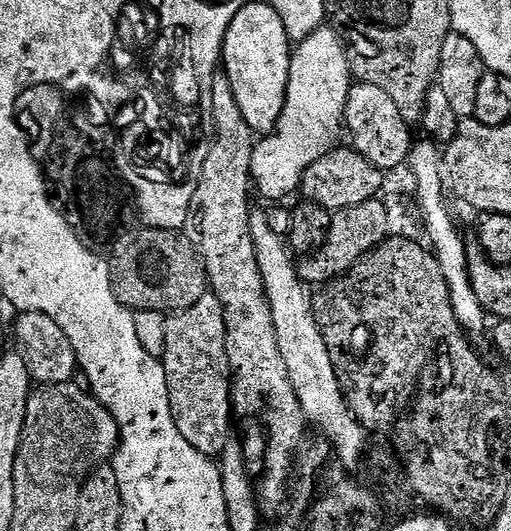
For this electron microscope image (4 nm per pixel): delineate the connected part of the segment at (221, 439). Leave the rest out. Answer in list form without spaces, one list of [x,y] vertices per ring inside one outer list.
[[[212,293],[205,294],[199,301],[196,301],[195,305],[191,305],[190,308],[172,312],[166,318],[166,349],[163,362],[165,372],[167,373],[167,389],[169,390],[169,400],[171,401],[171,417],[175,417],[175,425],[178,427],[179,433],[183,433],[184,439],[194,449],[199,449],[199,453],[210,457],[220,457],[224,452],[224,447],[231,440],[229,422],[234,422],[235,412],[233,410],[233,372],[229,365],[229,358],[227,357],[227,325],[225,324],[225,314],[223,313],[223,305]]]

